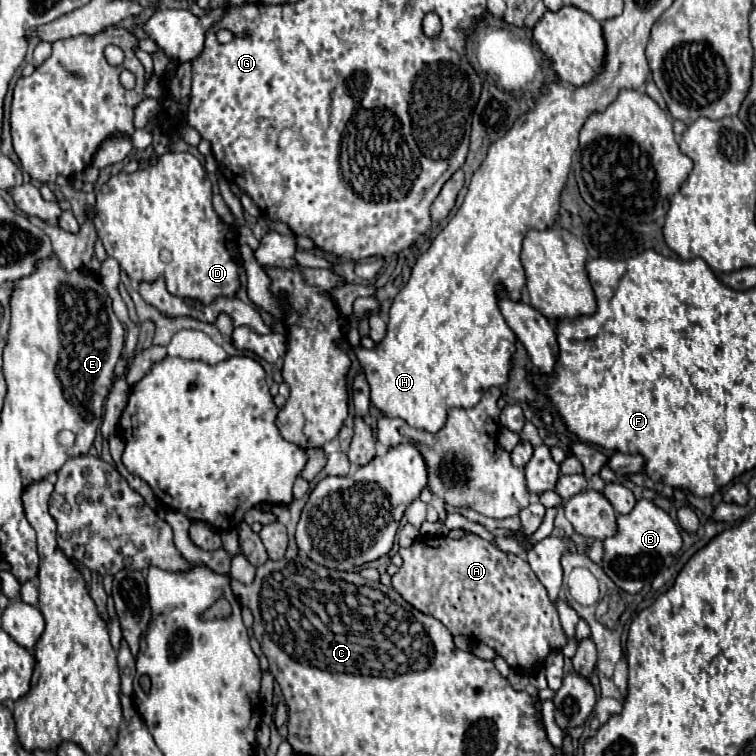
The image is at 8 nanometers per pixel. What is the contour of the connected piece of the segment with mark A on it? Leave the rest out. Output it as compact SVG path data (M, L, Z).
M464 535L460 539L450 537L422 537L408 549L400 549L404 559L398 573L392 577L392 587L418 611L442 621L442 625L456 637L464 635L472 641L482 641L492 647L504 661L520 673L536 673L540 661L556 649L562 649L568 639L562 631L558 611L546 595L544 585L530 569L528 561L518 555L496 549L490 541L478 535Z

